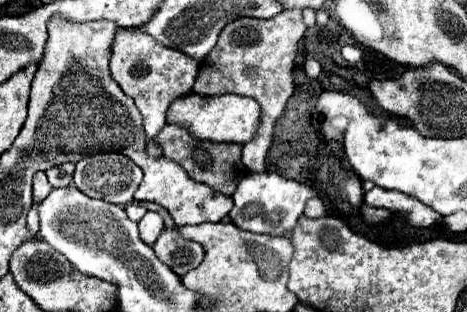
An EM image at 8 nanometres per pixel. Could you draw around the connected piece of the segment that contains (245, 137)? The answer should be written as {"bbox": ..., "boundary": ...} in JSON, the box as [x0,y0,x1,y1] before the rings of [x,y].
{"bbox":[168,94,262,144],"boundary":[[[188,94],[180,100],[176,100],[168,110],[168,122],[180,124],[192,134],[196,134],[202,140],[214,140],[214,142],[236,142],[246,144],[254,140],[258,126],[260,126],[262,108],[256,100],[236,96],[236,94],[224,94],[214,98],[202,98],[198,94]]]}

